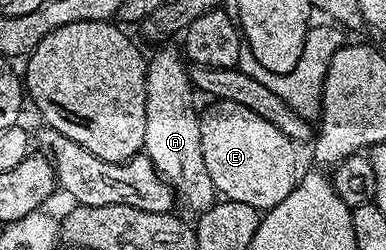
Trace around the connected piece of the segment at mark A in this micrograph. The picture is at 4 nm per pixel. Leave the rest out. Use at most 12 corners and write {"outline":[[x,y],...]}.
{"outline":[[181,51],[147,59],[143,153],[188,210],[217,201]]}

